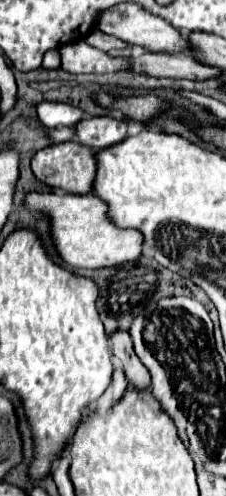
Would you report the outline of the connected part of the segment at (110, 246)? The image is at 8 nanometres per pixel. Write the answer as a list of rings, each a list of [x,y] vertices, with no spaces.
[[[32,191],[24,195],[24,207],[28,211],[44,213],[50,219],[52,243],[58,251],[58,257],[70,267],[98,269],[120,265],[138,259],[142,251],[142,233],[134,229],[112,227],[112,223],[106,219],[106,205],[92,193],[74,195],[66,191],[50,191],[50,193]]]

